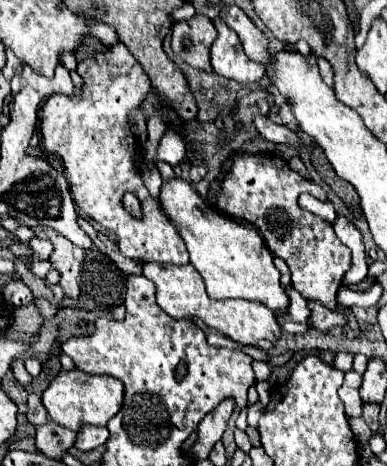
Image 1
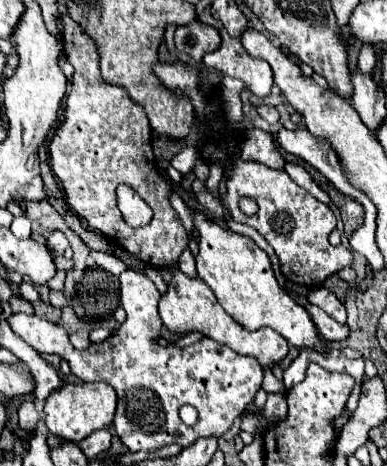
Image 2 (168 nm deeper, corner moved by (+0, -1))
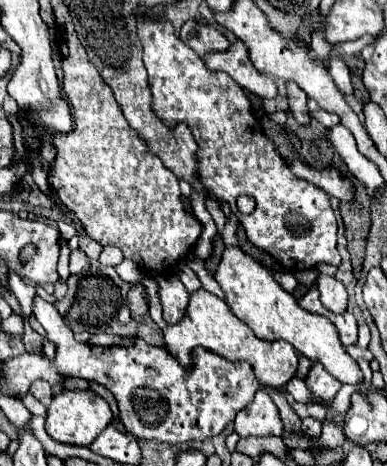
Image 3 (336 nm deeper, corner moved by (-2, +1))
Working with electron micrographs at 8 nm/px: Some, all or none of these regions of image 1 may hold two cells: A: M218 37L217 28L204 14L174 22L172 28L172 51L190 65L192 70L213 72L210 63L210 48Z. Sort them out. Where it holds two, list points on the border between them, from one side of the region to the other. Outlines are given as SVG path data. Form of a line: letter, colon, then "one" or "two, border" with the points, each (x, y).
A: one

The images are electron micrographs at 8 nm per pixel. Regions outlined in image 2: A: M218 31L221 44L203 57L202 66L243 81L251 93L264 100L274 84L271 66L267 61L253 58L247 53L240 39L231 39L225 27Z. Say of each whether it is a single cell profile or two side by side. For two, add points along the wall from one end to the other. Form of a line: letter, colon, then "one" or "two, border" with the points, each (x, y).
A: one

